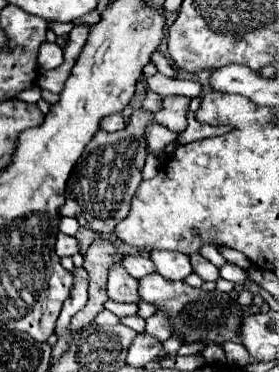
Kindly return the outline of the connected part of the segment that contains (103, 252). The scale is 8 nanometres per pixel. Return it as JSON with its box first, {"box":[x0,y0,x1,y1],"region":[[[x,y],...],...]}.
{"box":[70,239,122,331],"region":[[[94,239],[88,251],[84,253],[84,269],[88,271],[90,287],[88,287],[88,303],[78,315],[74,315],[70,329],[78,331],[88,327],[100,311],[104,311],[104,303],[108,301],[106,295],[106,277],[112,265],[120,263],[122,255],[118,253],[118,247],[110,239]]]}

